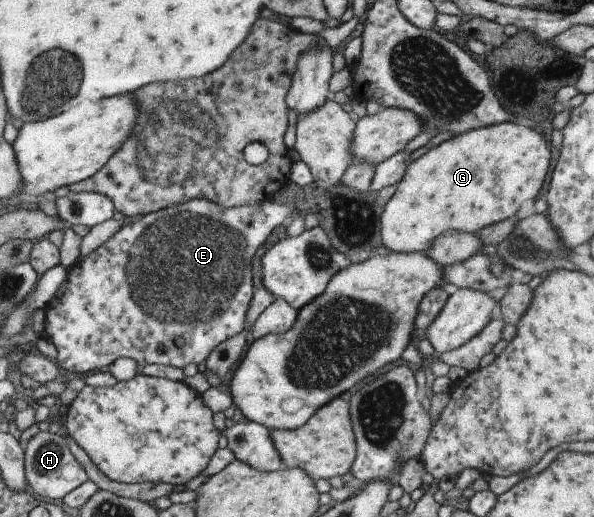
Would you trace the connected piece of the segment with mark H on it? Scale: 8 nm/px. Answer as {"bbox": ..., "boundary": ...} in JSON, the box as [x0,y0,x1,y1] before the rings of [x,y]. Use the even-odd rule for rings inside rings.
{"bbox":[23,430,86,499],"boundary":[[[48,430],[39,431],[29,439],[23,449],[23,468],[25,483],[30,485],[35,493],[44,499],[61,499],[65,493],[78,487],[86,477],[85,469],[76,461],[67,448],[63,437]]]}

